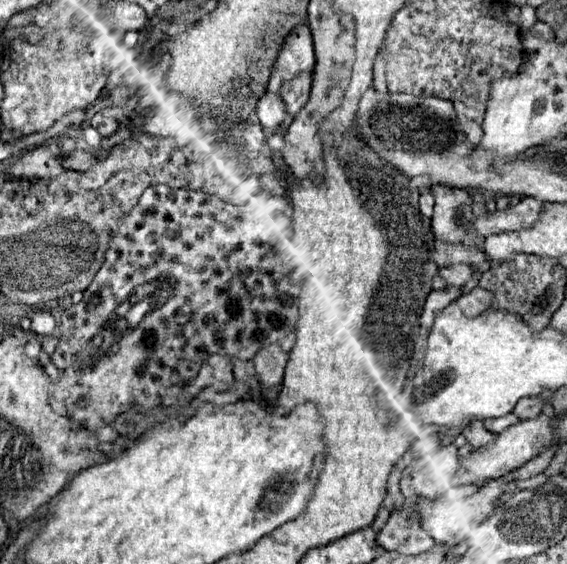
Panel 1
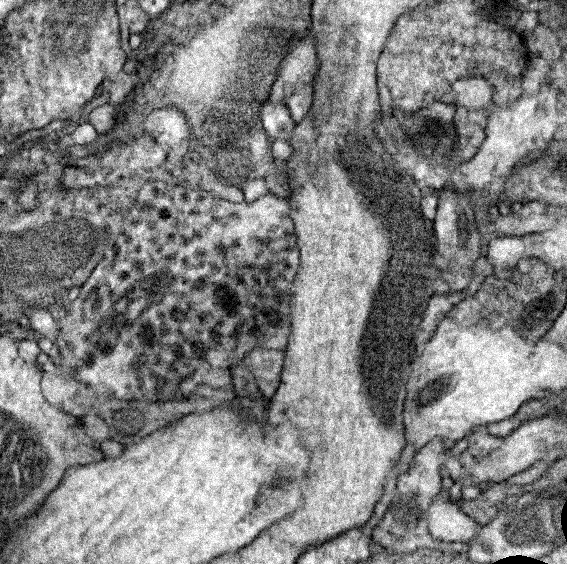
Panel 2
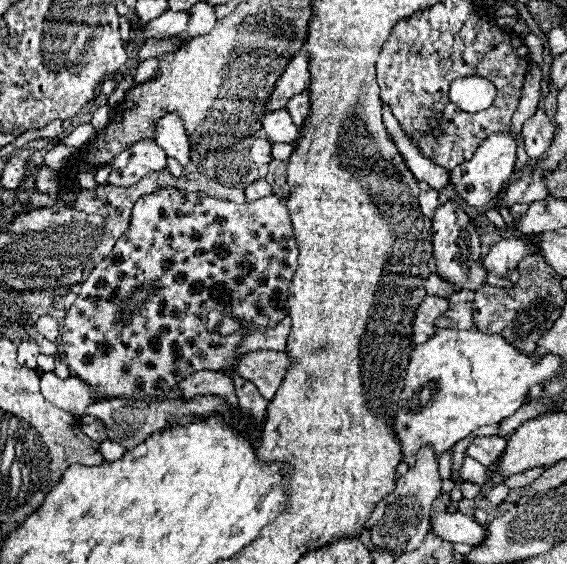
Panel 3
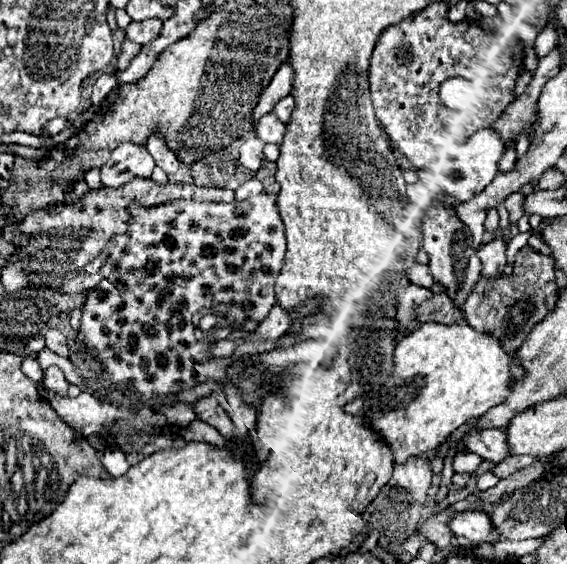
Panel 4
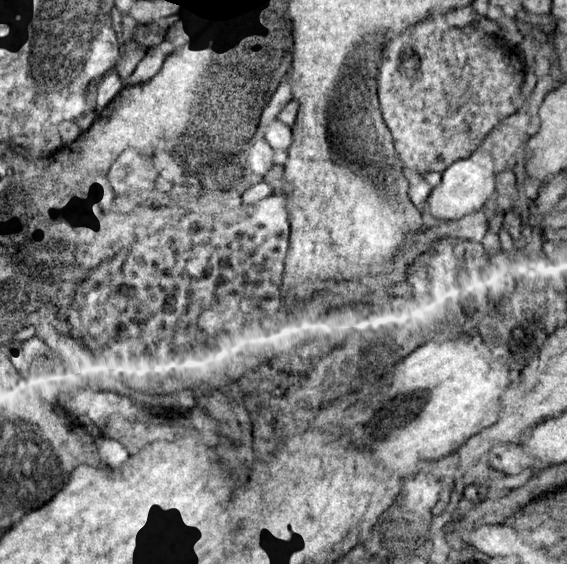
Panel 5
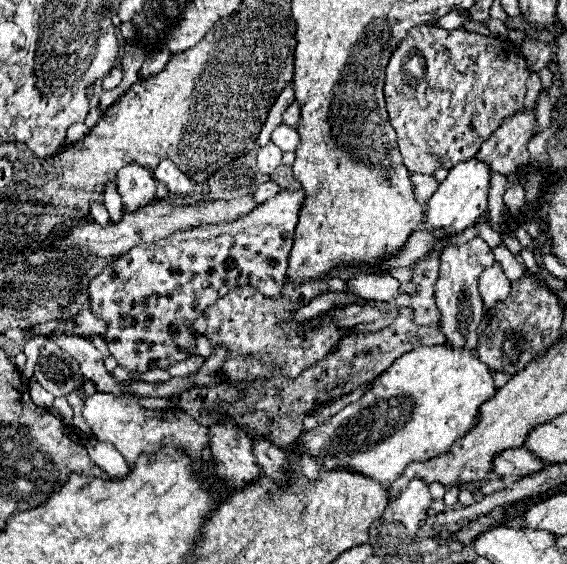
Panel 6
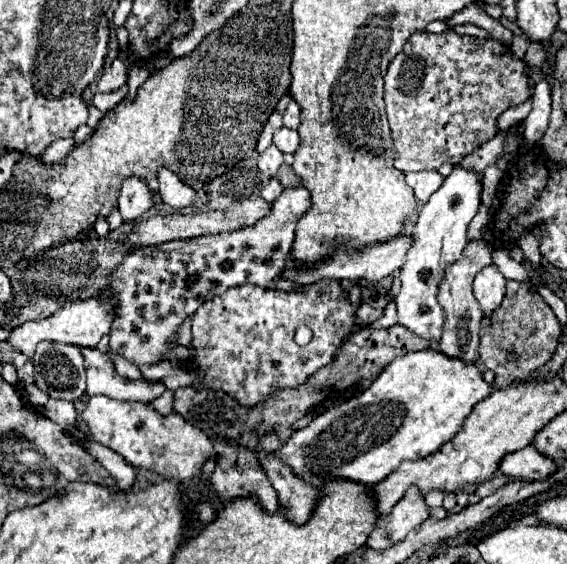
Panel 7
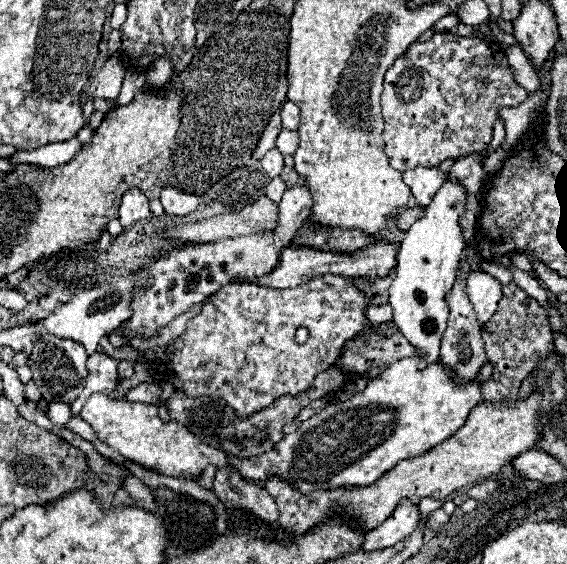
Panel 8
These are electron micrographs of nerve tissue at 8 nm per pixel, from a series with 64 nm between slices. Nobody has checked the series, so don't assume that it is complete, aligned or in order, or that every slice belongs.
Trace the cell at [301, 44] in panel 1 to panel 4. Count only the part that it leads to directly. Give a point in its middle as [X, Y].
[281, 87]

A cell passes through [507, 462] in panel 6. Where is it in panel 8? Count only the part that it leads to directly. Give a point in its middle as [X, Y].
[534, 464]

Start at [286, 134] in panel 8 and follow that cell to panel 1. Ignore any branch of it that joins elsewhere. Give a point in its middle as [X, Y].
[270, 110]

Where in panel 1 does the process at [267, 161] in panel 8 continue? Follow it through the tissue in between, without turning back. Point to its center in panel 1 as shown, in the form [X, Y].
[254, 136]

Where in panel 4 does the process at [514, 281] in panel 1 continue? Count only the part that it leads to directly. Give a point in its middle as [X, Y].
[508, 308]

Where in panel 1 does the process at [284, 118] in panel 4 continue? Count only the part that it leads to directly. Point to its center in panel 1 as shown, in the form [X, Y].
[294, 94]

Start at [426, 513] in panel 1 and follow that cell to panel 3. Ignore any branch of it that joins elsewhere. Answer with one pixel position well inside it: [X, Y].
[455, 527]

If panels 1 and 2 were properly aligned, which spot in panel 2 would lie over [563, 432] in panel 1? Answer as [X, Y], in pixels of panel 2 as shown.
[566, 436]

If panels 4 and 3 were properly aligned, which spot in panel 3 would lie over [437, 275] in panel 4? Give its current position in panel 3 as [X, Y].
[443, 287]

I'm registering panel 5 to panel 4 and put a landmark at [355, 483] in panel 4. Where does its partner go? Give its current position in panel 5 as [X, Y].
[366, 494]

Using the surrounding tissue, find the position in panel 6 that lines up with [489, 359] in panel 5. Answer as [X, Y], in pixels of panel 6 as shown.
[484, 360]

